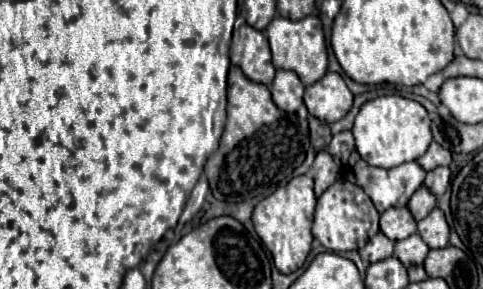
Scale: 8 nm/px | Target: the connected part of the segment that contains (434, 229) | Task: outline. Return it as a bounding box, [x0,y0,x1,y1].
[418,208,448,248]

